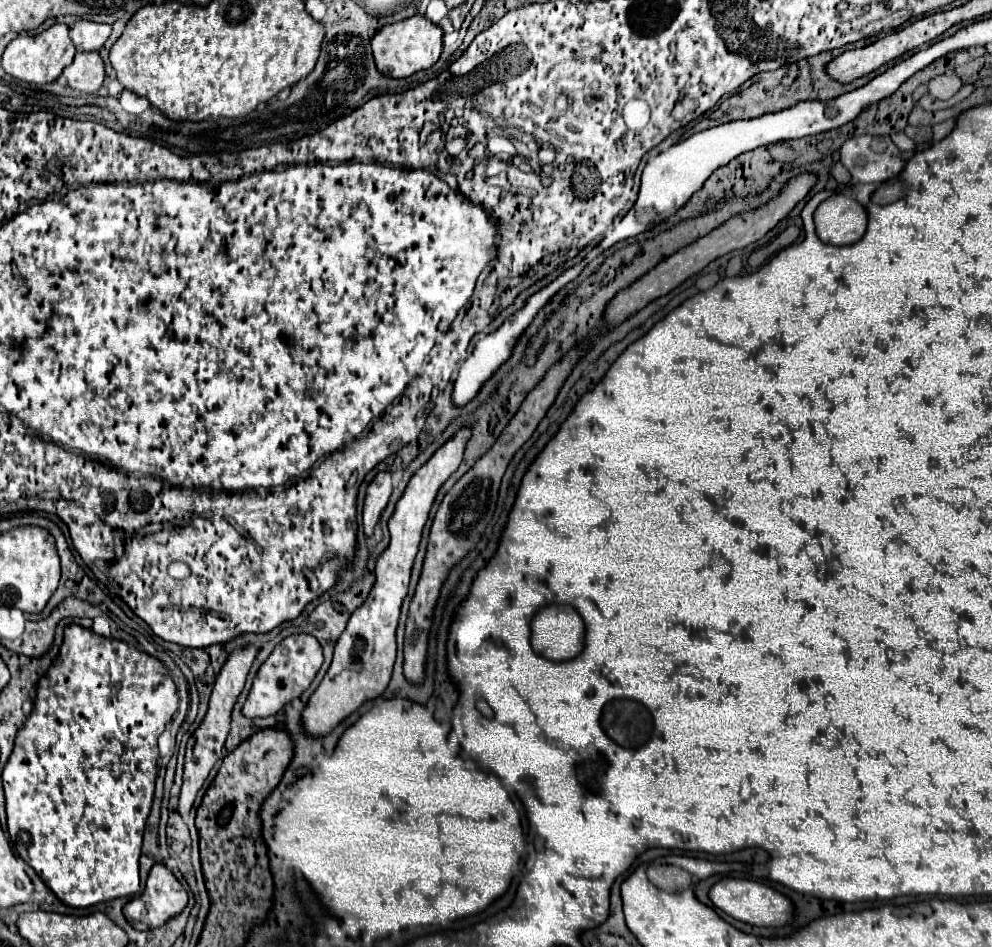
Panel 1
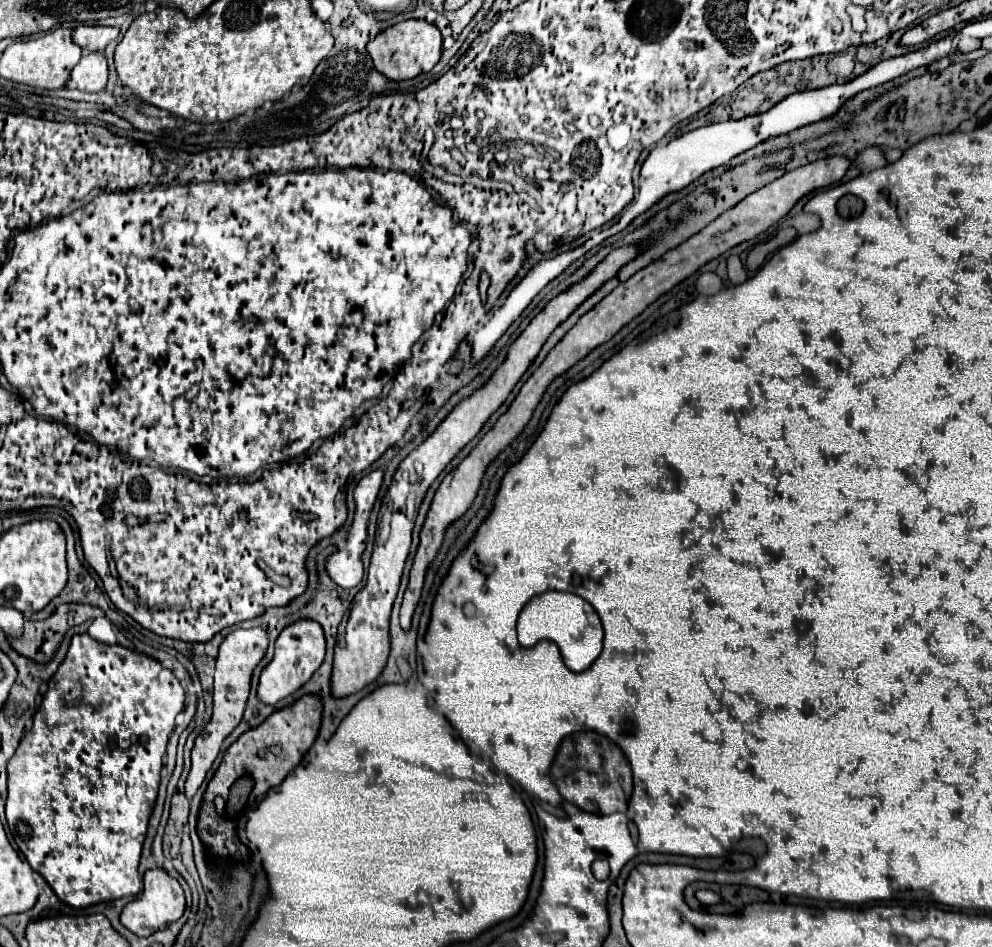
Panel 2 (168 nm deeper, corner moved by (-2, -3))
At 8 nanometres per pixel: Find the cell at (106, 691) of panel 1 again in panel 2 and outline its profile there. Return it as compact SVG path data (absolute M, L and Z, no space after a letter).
M87 633L73 635L69 651L65 661L59 665L57 673L49 681L49 689L41 701L41 707L35 711L33 727L25 737L21 739L15 755L11 757L11 763L7 763L9 773L9 797L7 797L7 823L13 833L13 839L29 865L43 875L43 879L51 885L55 895L71 905L71 907L89 907L101 901L113 901L121 897L131 897L141 893L141 879L137 873L141 847L147 831L147 821L153 811L155 799L157 799L157 787L159 787L159 771L163 767L163 755L167 747L169 733L175 727L175 717L183 711L185 703L185 691L179 683L179 679L165 669L157 659L151 659L143 653L135 653L121 645L105 645L95 639L91 639Z

